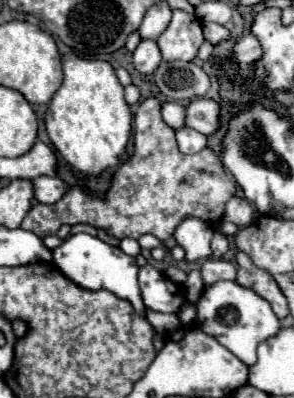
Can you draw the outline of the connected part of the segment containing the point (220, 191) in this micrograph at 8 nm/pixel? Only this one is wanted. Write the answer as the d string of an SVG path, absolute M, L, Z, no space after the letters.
M155 98L139 102L135 116L133 154L127 162L119 164L105 198L91 196L83 186L71 186L67 194L55 204L37 204L25 216L21 228L41 238L57 234L63 224L91 224L103 228L115 238L139 238L153 234L159 240L173 236L183 218L199 218L213 230L223 220L223 210L229 198L235 196L237 184L223 170L219 156L211 148L197 154L183 154L175 142L175 130L161 118L161 104Z

